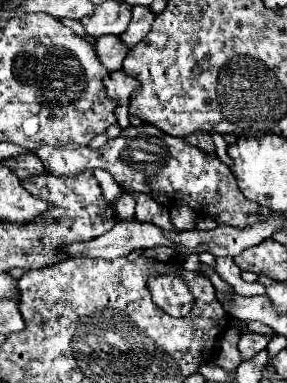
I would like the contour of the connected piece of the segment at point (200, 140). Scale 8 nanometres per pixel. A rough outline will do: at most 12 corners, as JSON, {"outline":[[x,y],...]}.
{"outline":[[191,134],[189,144],[207,154],[215,154],[213,138],[209,134]]}

